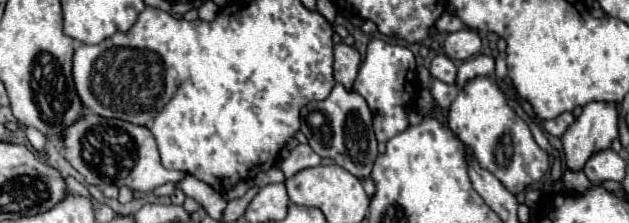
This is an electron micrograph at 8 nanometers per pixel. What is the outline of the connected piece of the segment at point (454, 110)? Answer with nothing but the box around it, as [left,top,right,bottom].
[450,76,550,194]

